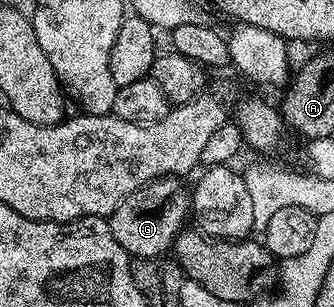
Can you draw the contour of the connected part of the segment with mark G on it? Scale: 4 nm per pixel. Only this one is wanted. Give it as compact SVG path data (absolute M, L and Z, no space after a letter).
M163 176L161 180L153 180L151 184L145 184L140 190L128 194L120 206L108 218L112 238L124 246L124 250L129 252L131 257L143 260L153 260L167 255L174 247L174 239L187 227L188 217L192 212L192 200L188 195L188 188L182 185L181 179L172 176Z

